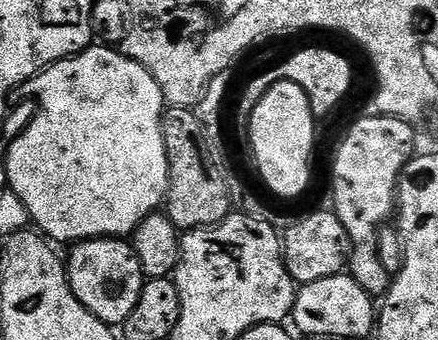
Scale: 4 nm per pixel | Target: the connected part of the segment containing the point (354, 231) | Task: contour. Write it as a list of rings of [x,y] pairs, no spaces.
[[[373,117],[362,118],[351,124],[342,142],[342,151],[334,162],[334,179],[330,186],[334,189],[333,212],[340,224],[344,224],[344,232],[348,232],[353,243],[348,273],[356,280],[356,284],[360,284],[360,288],[372,296],[382,296],[390,288],[392,274],[386,271],[378,255],[377,244],[370,241],[381,232],[382,225],[389,218],[391,221],[395,217],[398,180],[415,153],[415,127],[399,118]]]

